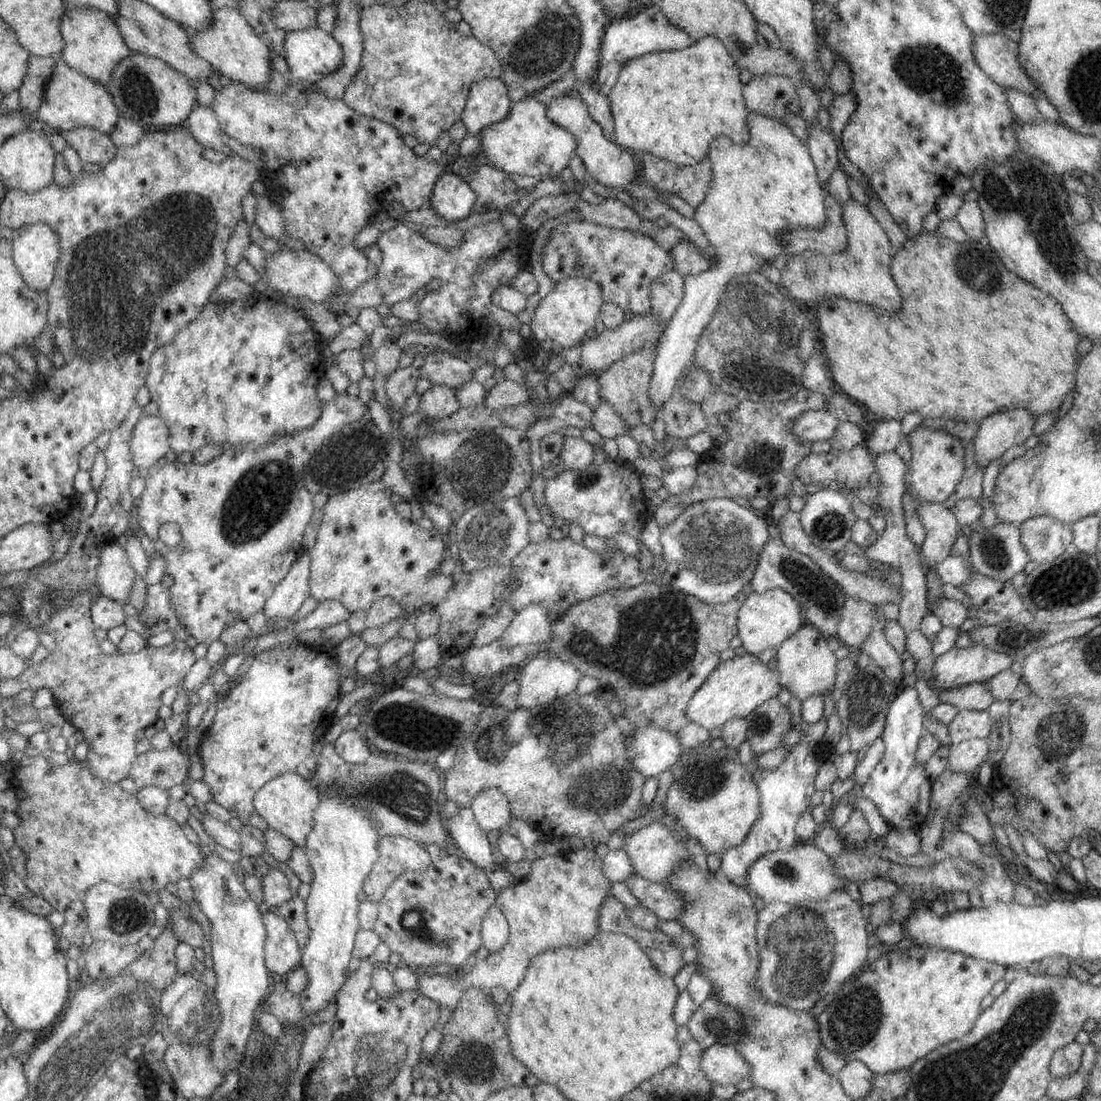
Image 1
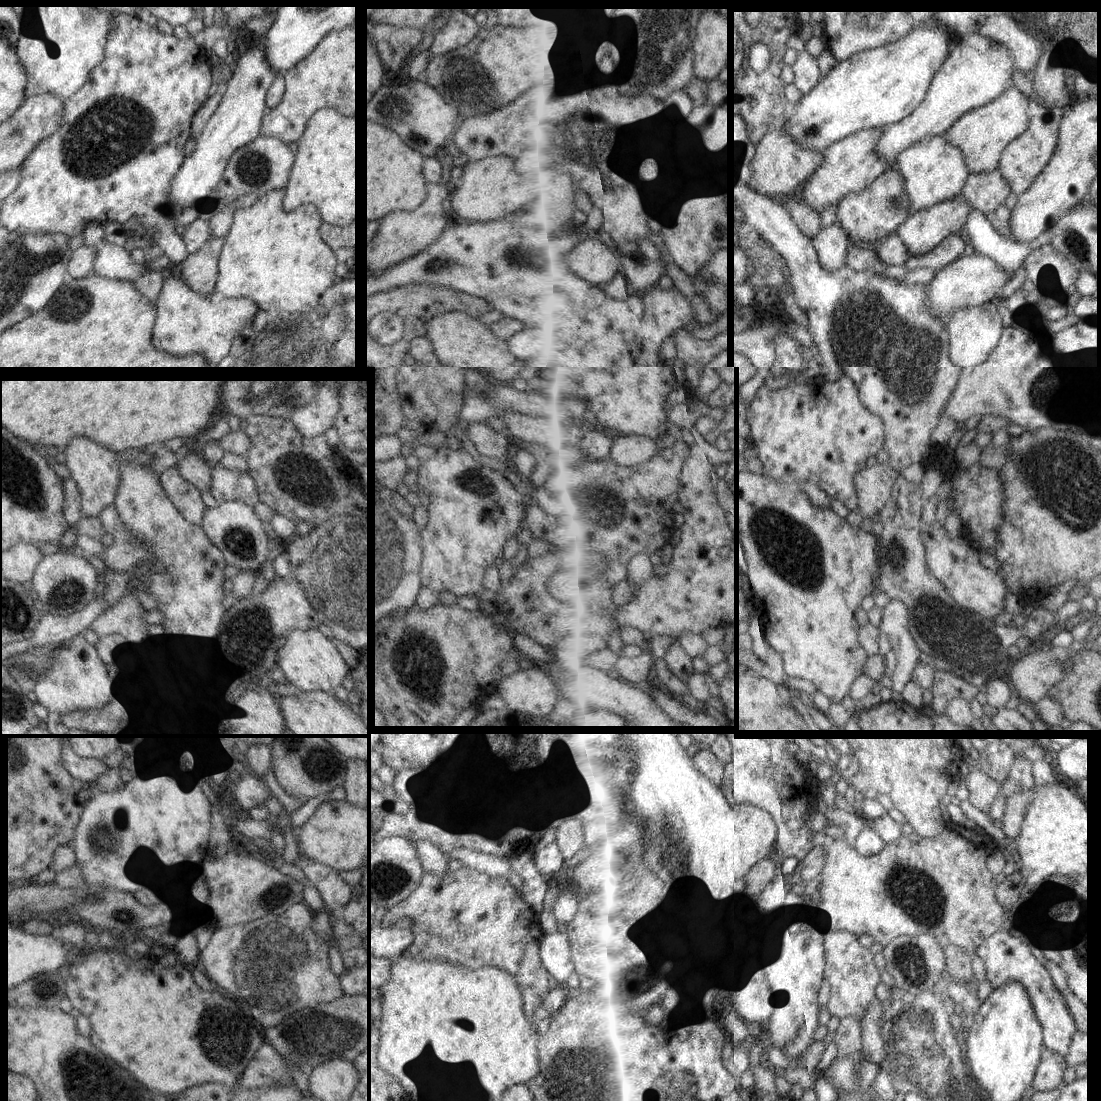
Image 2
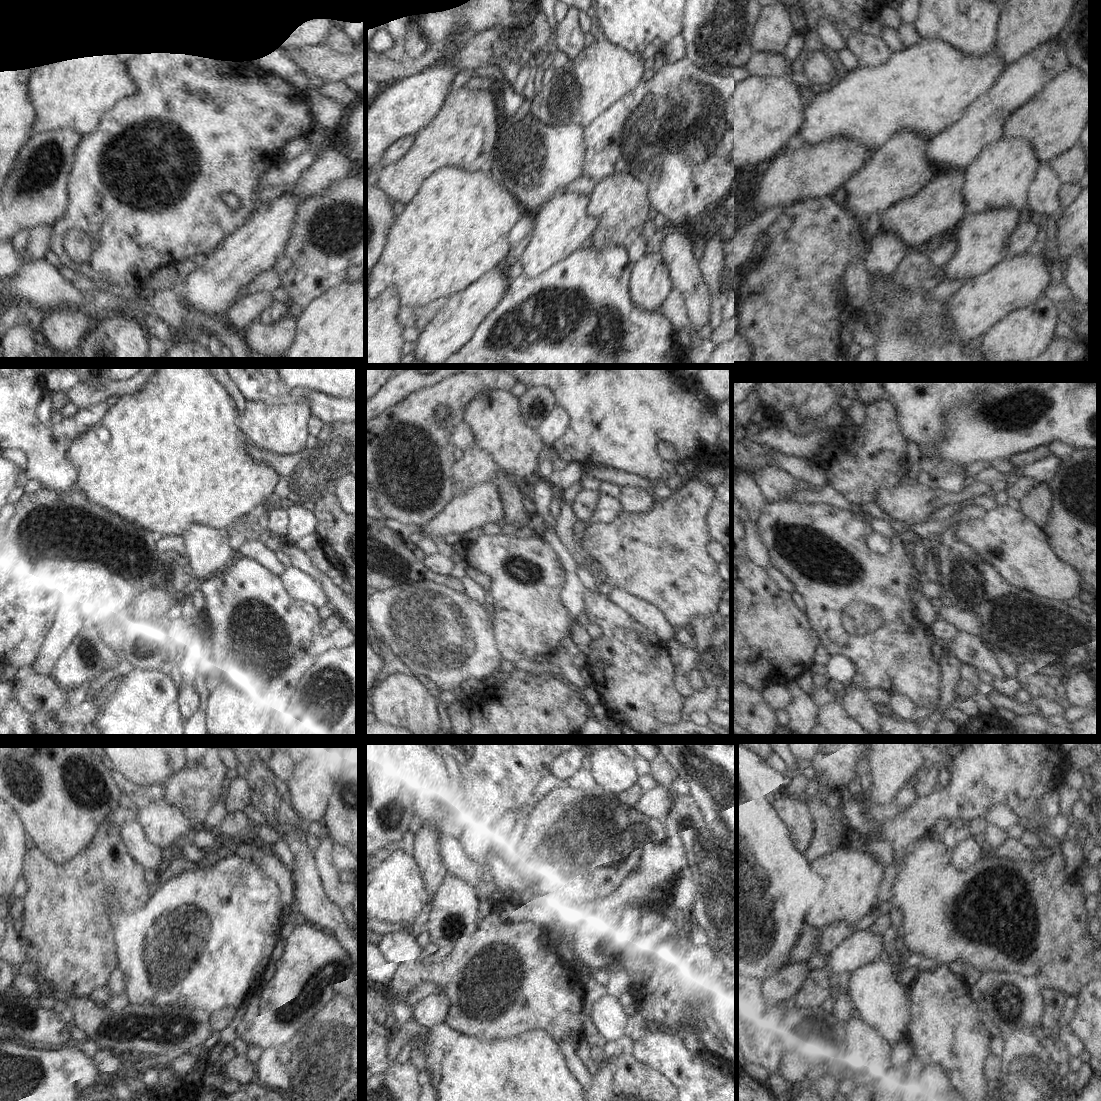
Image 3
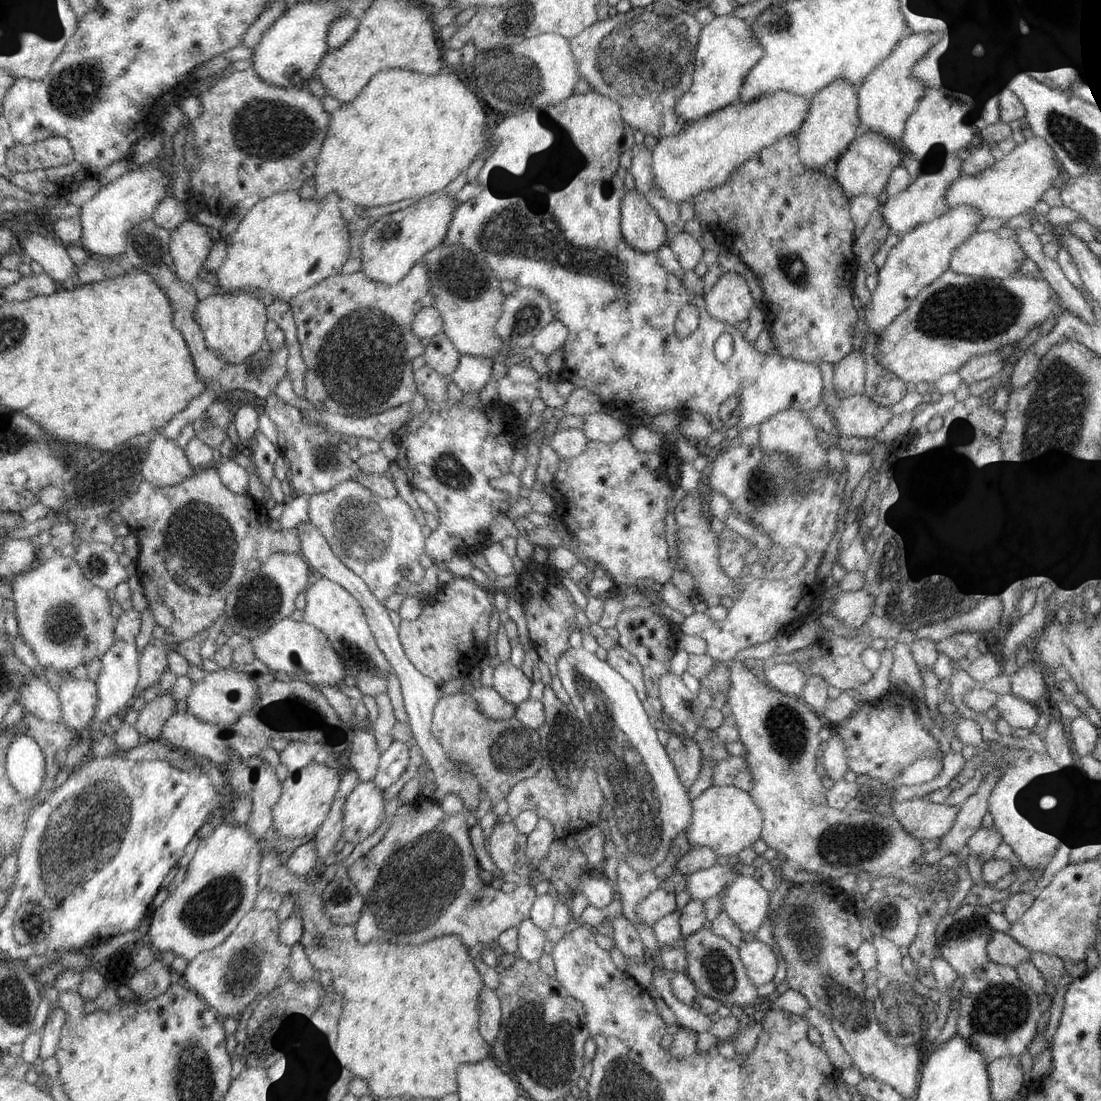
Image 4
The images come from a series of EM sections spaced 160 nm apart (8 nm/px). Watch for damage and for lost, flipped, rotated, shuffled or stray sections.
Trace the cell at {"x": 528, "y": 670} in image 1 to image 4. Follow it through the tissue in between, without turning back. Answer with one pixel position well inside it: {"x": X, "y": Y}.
{"x": 513, "y": 685}

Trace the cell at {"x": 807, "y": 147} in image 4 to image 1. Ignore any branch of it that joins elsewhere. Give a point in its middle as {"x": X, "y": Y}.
{"x": 148, "y": 32}

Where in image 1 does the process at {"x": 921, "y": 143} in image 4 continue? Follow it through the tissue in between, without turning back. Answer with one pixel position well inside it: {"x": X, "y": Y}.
{"x": 93, "y": 42}

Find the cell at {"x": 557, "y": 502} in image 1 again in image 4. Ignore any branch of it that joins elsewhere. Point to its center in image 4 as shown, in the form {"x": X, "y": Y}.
{"x": 448, "y": 463}

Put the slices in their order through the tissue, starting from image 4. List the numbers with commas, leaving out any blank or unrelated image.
4, 3, 2, 1

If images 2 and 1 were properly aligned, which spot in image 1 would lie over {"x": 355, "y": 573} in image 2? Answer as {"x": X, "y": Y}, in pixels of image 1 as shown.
{"x": 713, "y": 544}

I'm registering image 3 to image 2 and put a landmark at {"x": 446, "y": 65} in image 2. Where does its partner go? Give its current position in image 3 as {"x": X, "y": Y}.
{"x": 560, "y": 88}

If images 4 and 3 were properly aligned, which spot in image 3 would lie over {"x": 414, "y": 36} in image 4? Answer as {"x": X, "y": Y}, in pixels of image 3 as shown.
{"x": 466, "y": 137}

